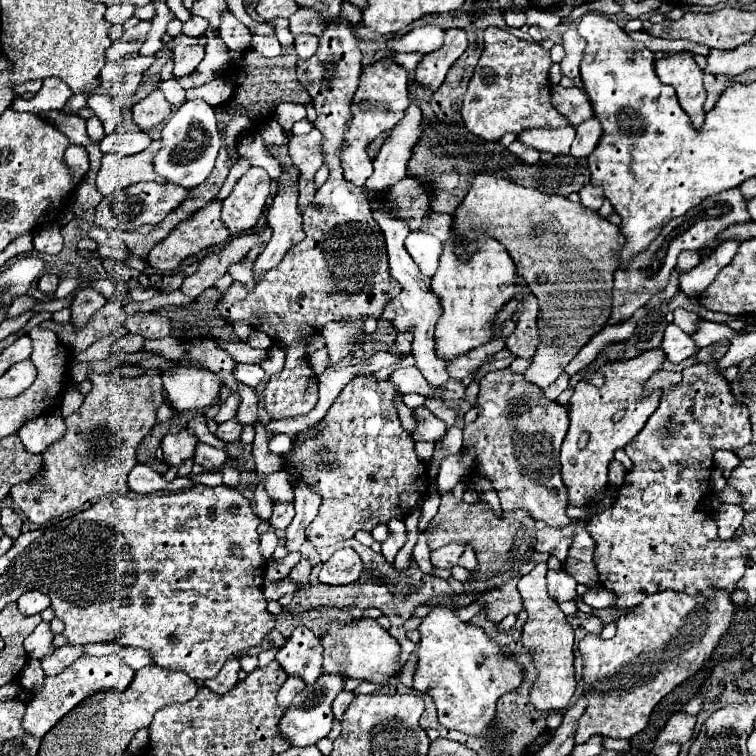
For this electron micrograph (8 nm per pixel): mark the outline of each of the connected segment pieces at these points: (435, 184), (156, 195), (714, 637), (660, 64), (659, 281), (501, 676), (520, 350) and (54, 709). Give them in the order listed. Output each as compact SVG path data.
M435 119L427 123L421 121L421 137L415 143L411 151L411 159L407 163L407 175L419 179L421 183L429 185L433 201L429 203L431 211L445 211L453 213L455 207L463 201L463 197L469 191L471 177L477 173L489 173L499 175L503 179L509 179L523 187L533 187L547 195L561 195L569 197L571 193L577 193L581 187L585 187L591 179L587 171L587 159L575 159L571 155L557 155L551 161L537 161L533 165L517 159L513 153L509 153L507 147L503 147L499 141L485 141L467 131L465 125L457 125L451 121Z
M135 183L123 191L115 191L97 205L95 225L101 229L123 229L135 231L147 223L161 223L173 209L191 197L191 191L173 183Z
M665 589L665 591L659 591L659 593L655 593L655 595L645 597L637 607L625 611L625 613L617 619L617 633L615 633L613 639L607 639L607 641L605 641L605 639L601 639L601 637L597 637L597 635L587 635L587 637L583 637L581 643L579 643L579 651L581 651L583 661L585 661L583 679L585 679L585 693L587 693L589 705L587 705L585 713L583 713L581 719L579 719L579 727L577 727L577 733L575 733L575 741L577 741L577 743L585 743L591 735L603 735L603 737L613 737L613 739L631 739L635 733L643 731L643 729L647 727L647 723L649 723L649 717L651 717L651 711L655 709L655 705L657 705L669 691L673 691L677 685L681 685L685 679L689 679L691 675L695 675L695 673L703 667L703 663L709 659L709 655L713 653L715 645L719 643L721 635L729 629L731 621L733 621L733 603L731 603L731 599L727 599L727 595L715 595L715 599L703 599L701 595L691 597L691 595L687 595L687 593L677 593L677 591L673 591L673 589Z
M669 53L655 61L655 71L659 79L667 85L673 85L679 97L683 111L691 117L693 127L701 127L705 119L703 103L703 71L697 67L691 53Z
M739 189L711 195L711 199L705 199L703 203L699 203L699 207L693 207L691 211L687 211L687 215L679 219L671 219L671 223L663 227L661 235L655 239L655 243L651 243L651 247L647 247L647 251L641 251L639 255L635 255L635 259L631 259L629 263L625 263L623 267L615 271L613 313L611 313L609 325L615 325L631 317L639 307L643 307L649 301L649 297L653 297L657 291L663 289L663 283L667 283L667 277L671 275L671 269L675 267L677 255L681 251L685 249L699 251L701 247L707 247L707 243L713 243L715 235L723 231L725 227L735 223L745 223L749 219L751 217L747 211L747 201L741 197Z
M435 607L427 617L423 617L419 631L419 667L413 689L433 699L443 727L481 739L495 739L495 751L503 751L503 729L497 727L495 707L499 697L515 691L525 681L523 667L507 647L489 639L481 627L463 623L453 609Z
M521 285L525 289L525 297L523 303L525 311L519 315L517 327L511 333L511 337L507 337L507 349L511 353L515 353L521 359L533 359L533 353L539 345L539 335L537 335L537 315L539 315L539 305L535 295L529 295L527 285Z
M115 653L105 655L105 657L85 655L85 657L77 659L71 667L67 667L63 673L45 679L43 691L39 695L35 695L35 699L31 703L27 703L27 713L23 717L23 729L27 729L27 733L31 733L31 735L43 737L49 729L53 729L57 725L57 721L61 717L65 717L83 699L87 699L99 691L127 691L133 677L135 677L135 671L129 665L125 665L125 661Z

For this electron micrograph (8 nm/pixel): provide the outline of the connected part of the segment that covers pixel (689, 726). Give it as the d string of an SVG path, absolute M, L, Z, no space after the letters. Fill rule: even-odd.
M681 713L673 715L667 727L661 731L659 739L655 741L655 747L665 745L665 743L687 743L693 735L695 723L697 723L695 715L681 715Z

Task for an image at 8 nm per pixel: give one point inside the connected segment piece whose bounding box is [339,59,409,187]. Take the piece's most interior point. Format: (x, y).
(381, 100)

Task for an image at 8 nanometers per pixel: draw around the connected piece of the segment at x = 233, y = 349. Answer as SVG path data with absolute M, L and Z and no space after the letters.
M217 341L223 349L227 349L227 353L237 359L237 363L261 363L265 359L269 359L269 349L253 349L247 343L227 343L227 341Z

